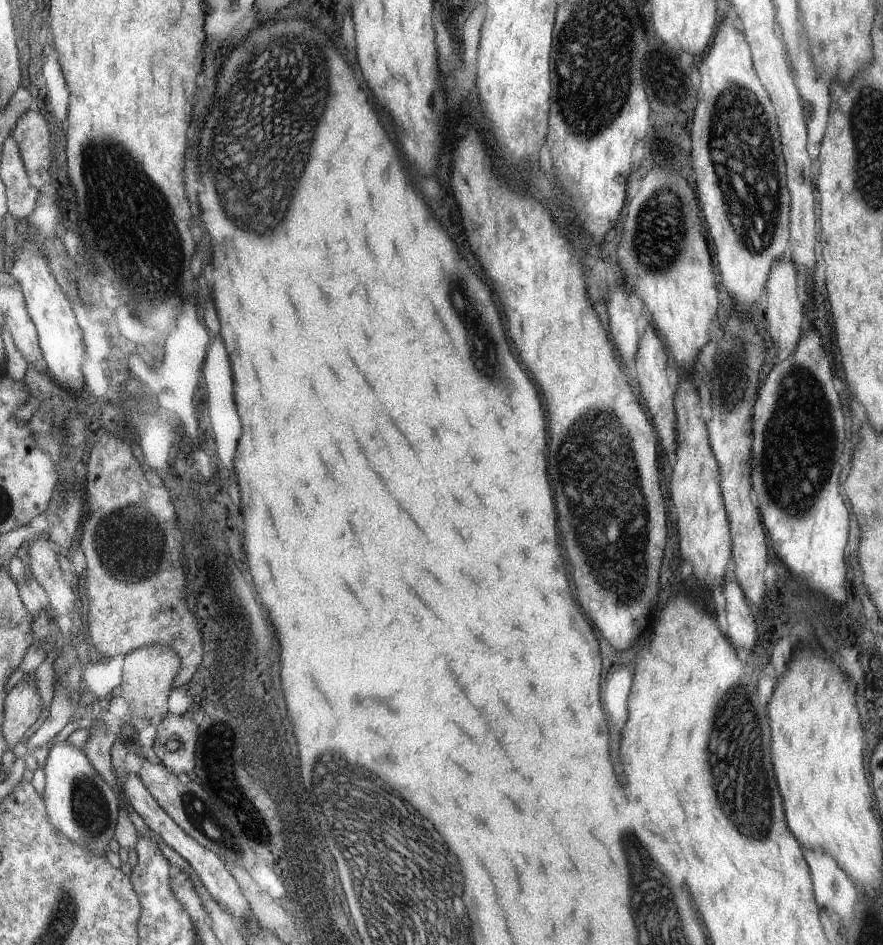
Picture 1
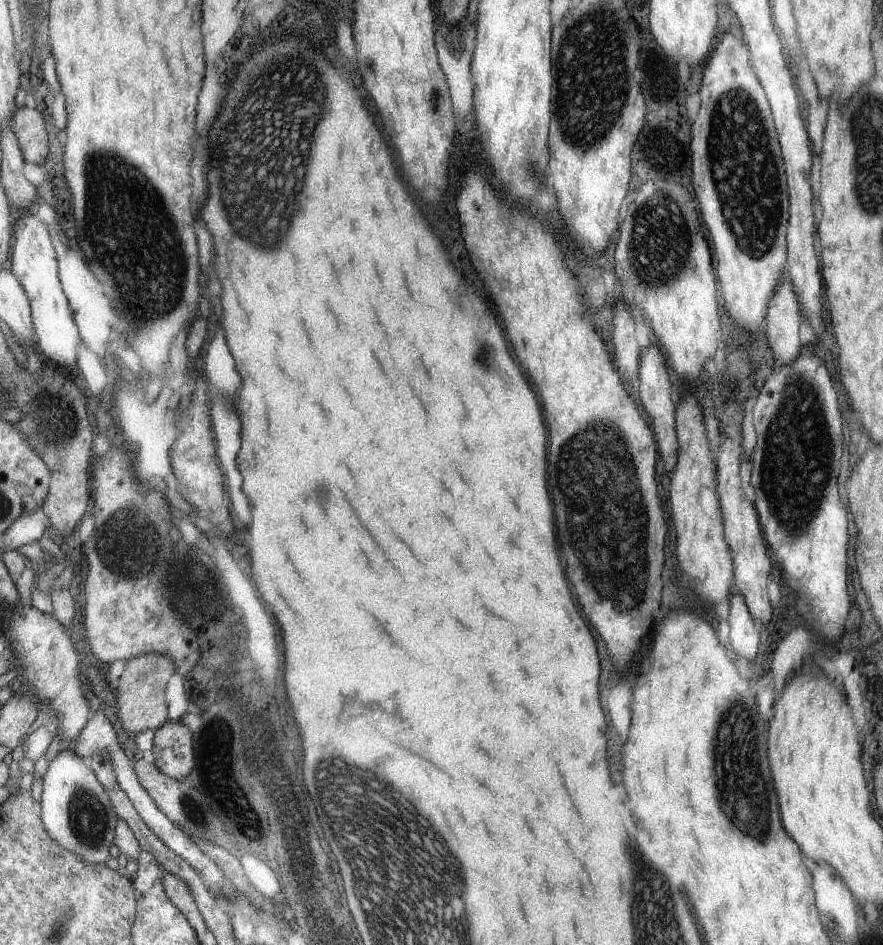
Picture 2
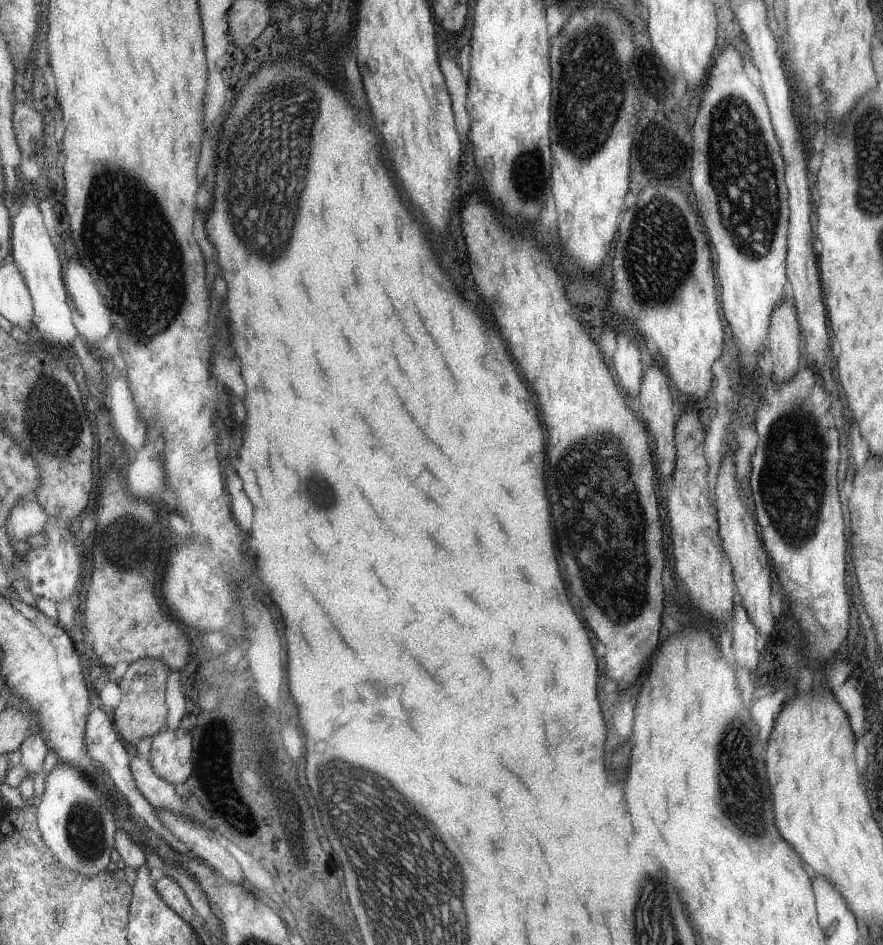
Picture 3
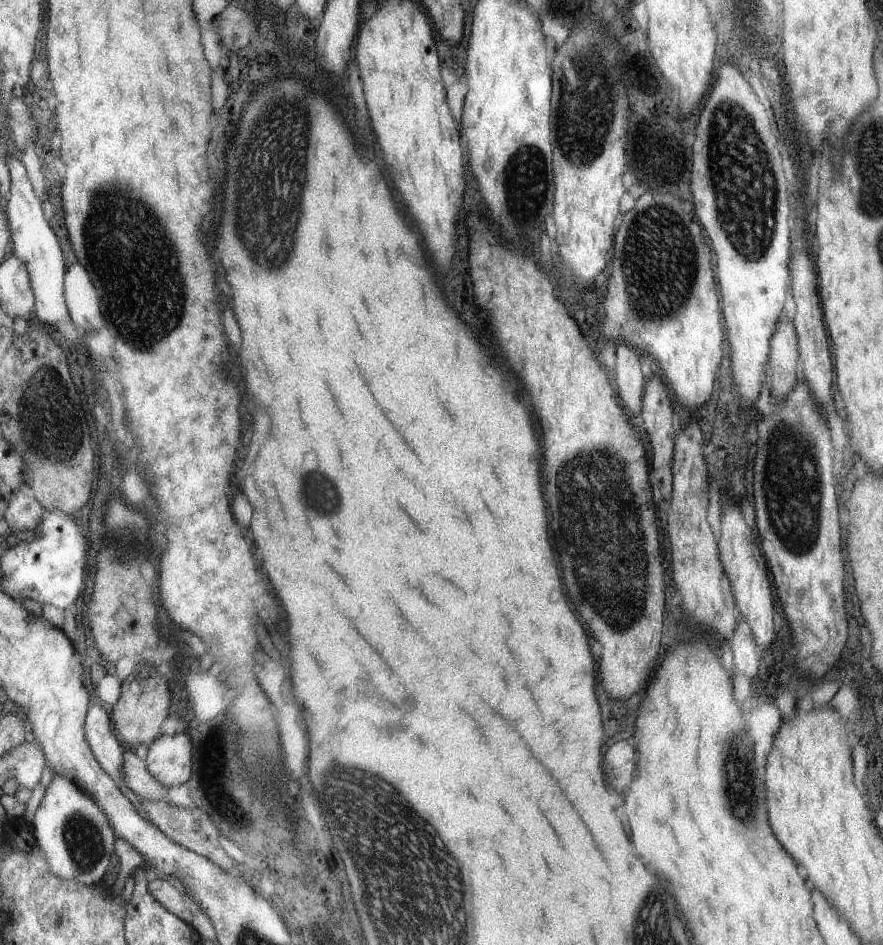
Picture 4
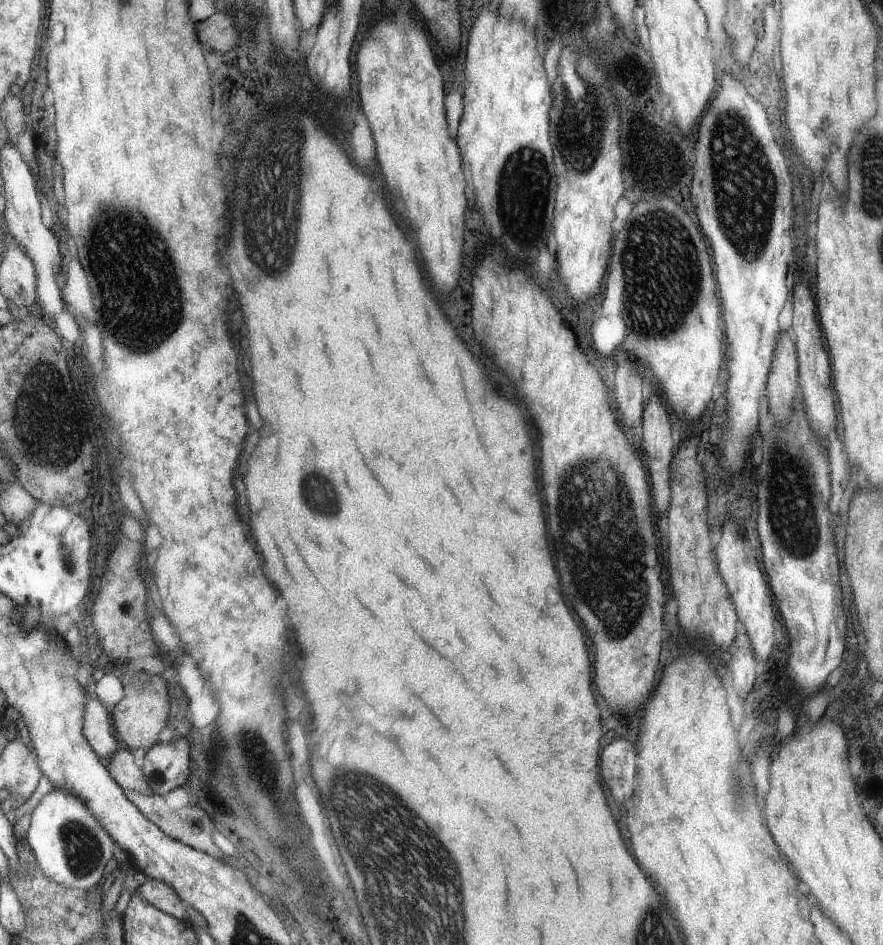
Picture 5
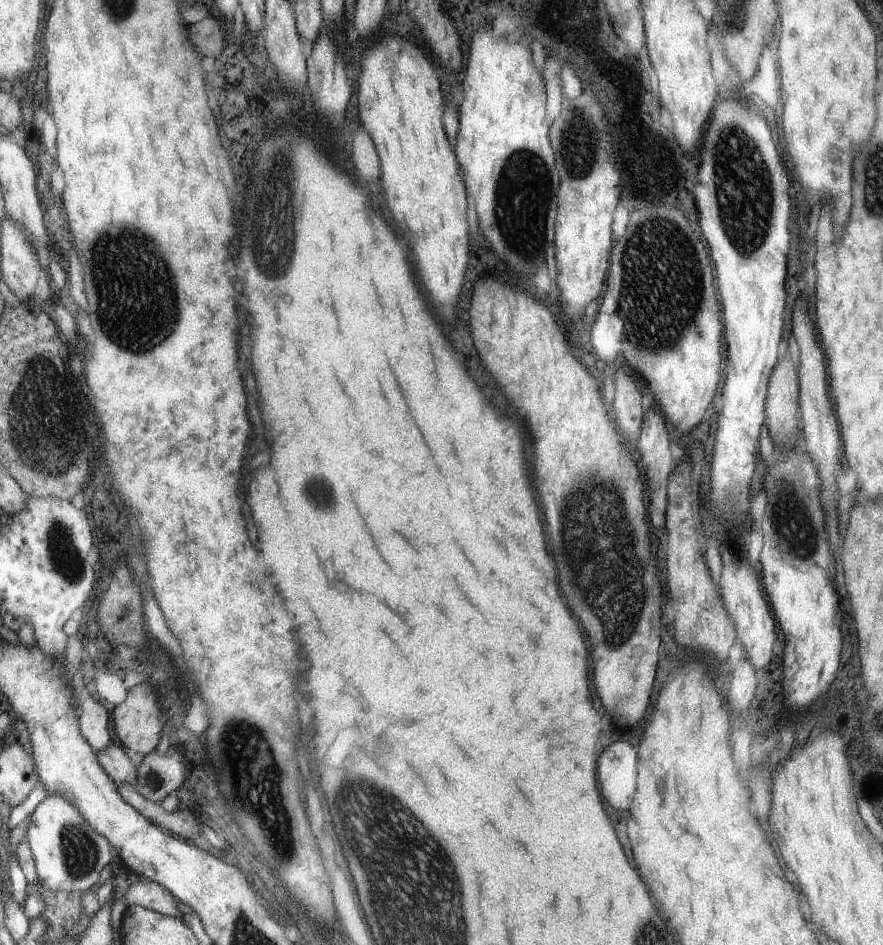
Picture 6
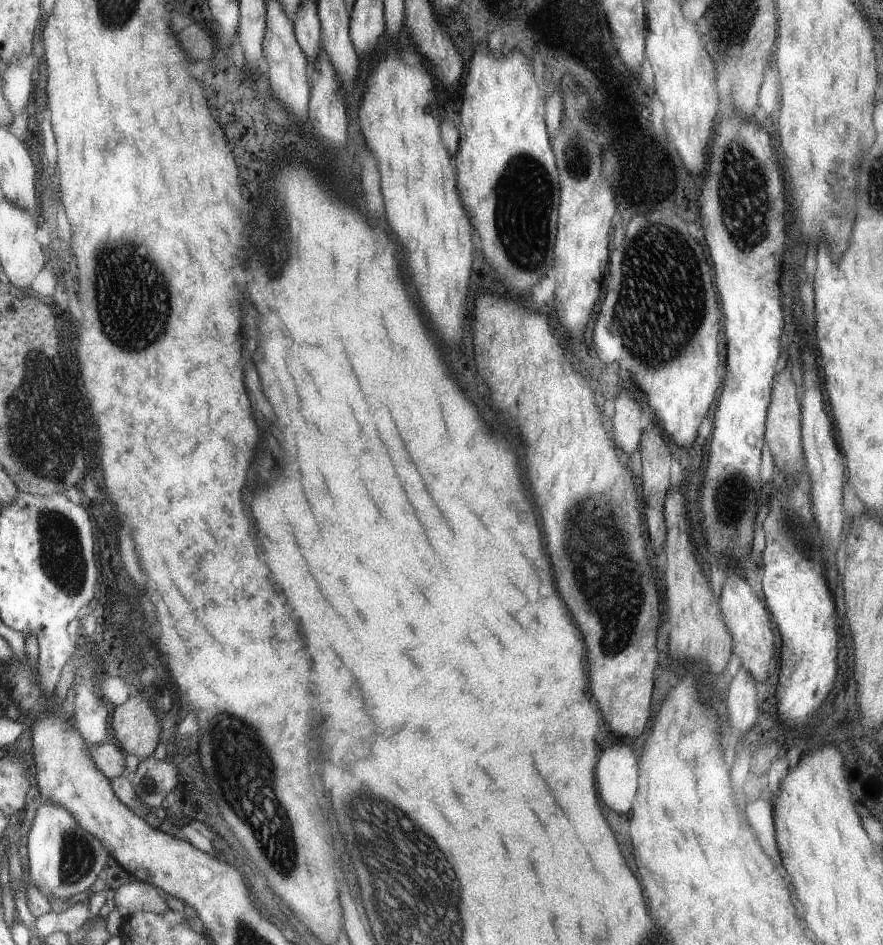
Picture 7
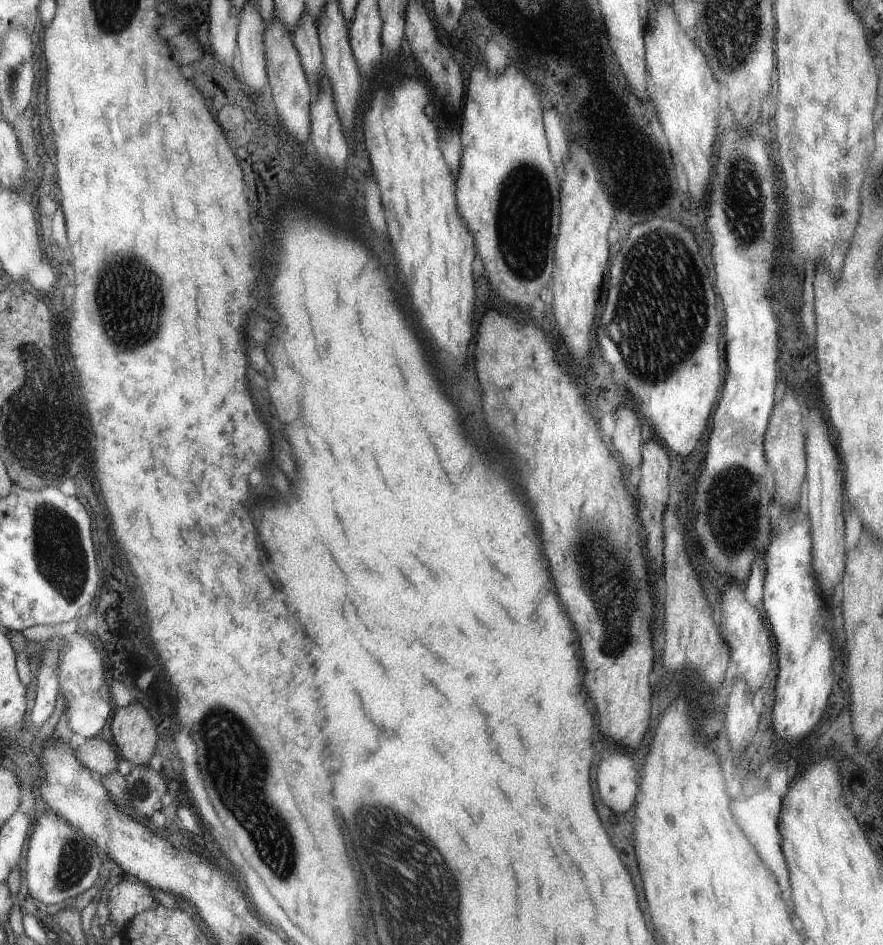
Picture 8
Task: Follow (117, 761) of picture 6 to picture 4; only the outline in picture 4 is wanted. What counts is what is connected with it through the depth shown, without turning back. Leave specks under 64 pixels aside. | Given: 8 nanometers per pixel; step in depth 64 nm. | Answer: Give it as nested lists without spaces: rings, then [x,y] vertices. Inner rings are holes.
[[[133,751],[125,752],[125,762],[121,774],[125,786],[140,797],[151,800],[164,799],[170,803],[167,798],[170,789],[163,788],[154,781],[146,769],[144,760],[138,758]]]

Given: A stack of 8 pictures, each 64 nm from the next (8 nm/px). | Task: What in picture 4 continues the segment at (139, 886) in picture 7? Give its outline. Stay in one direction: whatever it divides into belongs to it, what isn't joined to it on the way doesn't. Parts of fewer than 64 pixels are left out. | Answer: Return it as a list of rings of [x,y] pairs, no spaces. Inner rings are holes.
[[[157,879],[148,882],[149,894],[167,912],[180,917],[186,923],[192,923],[193,906],[183,890],[174,882],[166,879]]]

